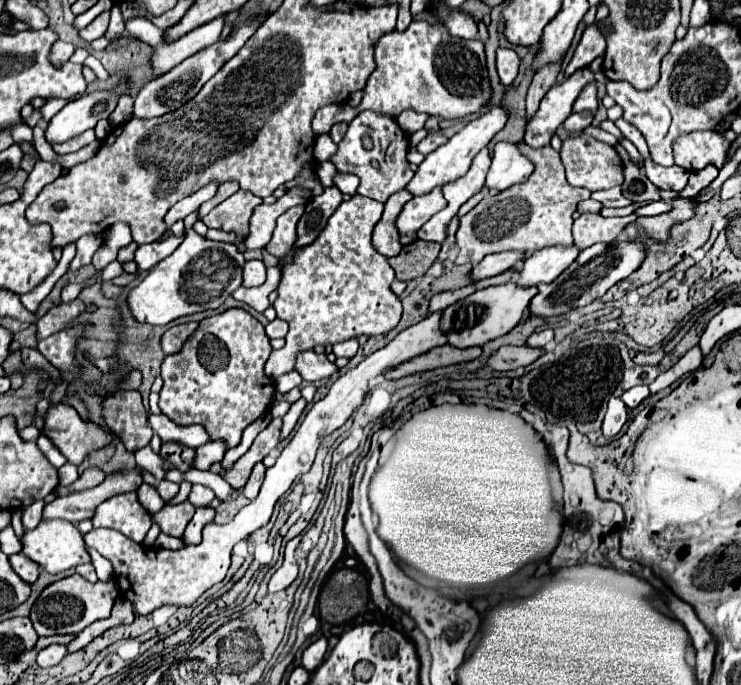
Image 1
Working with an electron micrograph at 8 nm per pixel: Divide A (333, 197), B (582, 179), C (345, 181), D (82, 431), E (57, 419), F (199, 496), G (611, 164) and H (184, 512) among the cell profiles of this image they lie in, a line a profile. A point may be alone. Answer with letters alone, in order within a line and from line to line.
A
B G
C
D E
F
H

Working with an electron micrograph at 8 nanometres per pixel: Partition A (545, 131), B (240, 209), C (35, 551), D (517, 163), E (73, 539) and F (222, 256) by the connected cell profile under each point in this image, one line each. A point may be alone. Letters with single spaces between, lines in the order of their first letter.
A
B
C E
D
F

